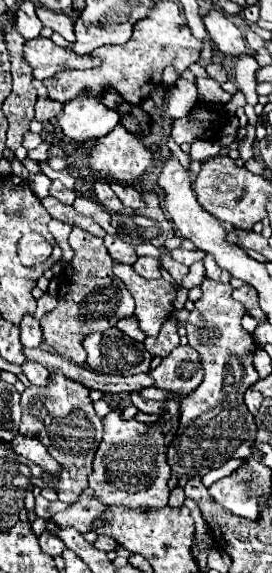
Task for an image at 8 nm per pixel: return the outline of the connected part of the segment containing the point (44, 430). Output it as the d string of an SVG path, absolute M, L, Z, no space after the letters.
M51 374L47 388L29 386L21 394L23 418L19 432L21 434L35 434L49 454L63 464L63 472L57 476L59 486L57 494L61 502L75 502L79 494L87 488L87 476L91 474L91 462L99 442L103 438L103 422L93 410L93 400L89 398L89 388L79 382L65 378L63 374Z

